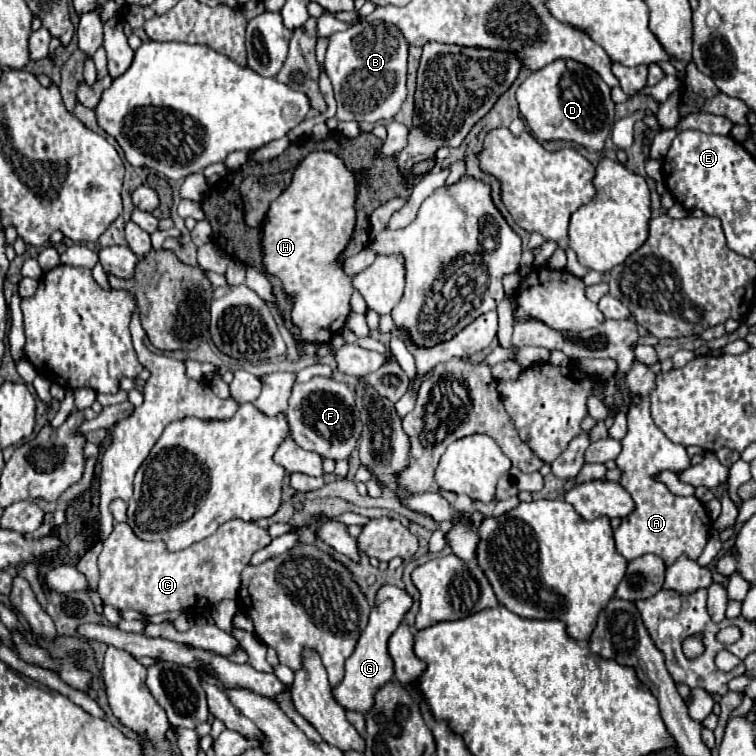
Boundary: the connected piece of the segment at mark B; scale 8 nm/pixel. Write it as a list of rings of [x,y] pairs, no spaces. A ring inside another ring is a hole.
[[[362,22],[346,32],[334,34],[326,50],[324,70],[334,86],[338,112],[326,124],[334,128],[338,120],[378,122],[394,118],[408,94],[406,58],[408,42],[394,24]]]

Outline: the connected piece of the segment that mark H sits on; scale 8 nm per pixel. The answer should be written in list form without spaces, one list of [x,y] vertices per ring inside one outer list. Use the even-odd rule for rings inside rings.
[[[324,150],[312,152],[296,166],[296,170],[292,172],[292,184],[270,204],[270,210],[262,224],[264,268],[266,272],[278,276],[284,284],[286,294],[294,298],[292,324],[300,326],[300,336],[316,344],[332,340],[346,324],[346,318],[350,314],[350,296],[354,286],[352,278],[342,272],[338,256],[350,242],[356,224],[354,186],[354,174],[344,166],[344,162],[336,154]]]

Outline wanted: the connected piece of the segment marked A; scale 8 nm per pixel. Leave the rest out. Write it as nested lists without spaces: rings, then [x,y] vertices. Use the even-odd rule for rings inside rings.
[[[636,360],[632,362],[630,372],[624,376],[626,398],[630,400],[626,414],[628,434],[620,440],[622,450],[616,458],[616,464],[624,472],[620,484],[634,498],[636,510],[624,518],[624,524],[618,526],[618,530],[614,530],[614,540],[616,540],[616,550],[626,560],[634,560],[644,552],[652,552],[664,558],[666,564],[670,566],[680,554],[688,554],[692,560],[700,556],[700,552],[706,546],[706,540],[710,538],[712,520],[700,500],[676,496],[662,482],[654,480],[656,474],[668,470],[670,466],[690,464],[690,456],[686,454],[686,448],[670,442],[658,430],[658,426],[654,426],[654,420],[650,418],[650,390],[654,390],[654,378],[656,378],[654,372]],[[632,398],[640,398],[640,402],[632,402]]]

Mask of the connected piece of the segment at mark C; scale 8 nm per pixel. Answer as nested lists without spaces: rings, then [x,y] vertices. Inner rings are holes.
[[[230,520],[202,542],[196,542],[180,552],[170,552],[164,542],[140,540],[130,530],[130,524],[122,522],[116,524],[112,534],[104,540],[104,550],[98,558],[98,594],[104,604],[116,608],[132,608],[154,614],[182,610],[188,616],[198,618],[204,612],[210,612],[214,604],[238,598],[242,570],[248,566],[250,556],[268,544],[268,530],[254,526],[254,522]]]

